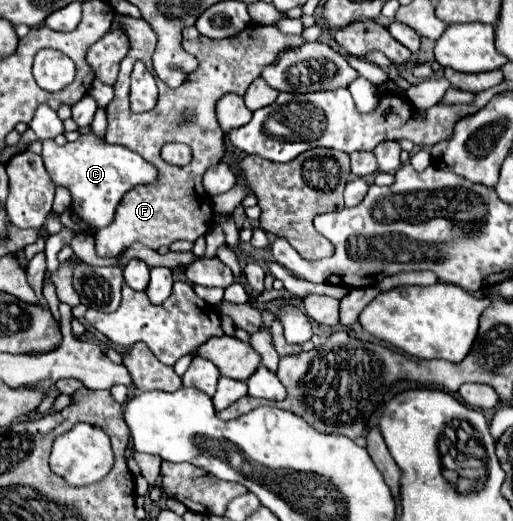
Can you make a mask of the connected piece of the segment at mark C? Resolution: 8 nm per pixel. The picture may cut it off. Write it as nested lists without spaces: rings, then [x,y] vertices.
[[[83,134],[65,146],[57,146],[55,140],[45,140],[41,156],[51,180],[71,192],[73,214],[93,230],[101,230],[111,224],[117,204],[131,188],[139,184],[155,184],[159,176],[157,168],[137,152],[131,152],[125,146],[101,142],[95,134]]]

